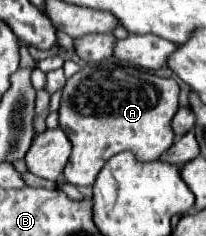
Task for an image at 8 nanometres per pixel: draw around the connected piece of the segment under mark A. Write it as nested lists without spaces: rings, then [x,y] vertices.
[[[113,60],[87,64],[67,80],[59,106],[59,126],[73,142],[71,160],[63,170],[65,180],[73,186],[93,186],[105,162],[125,150],[137,154],[137,160],[143,162],[157,160],[175,140],[171,120],[177,108],[179,86],[171,78],[159,78]]]

